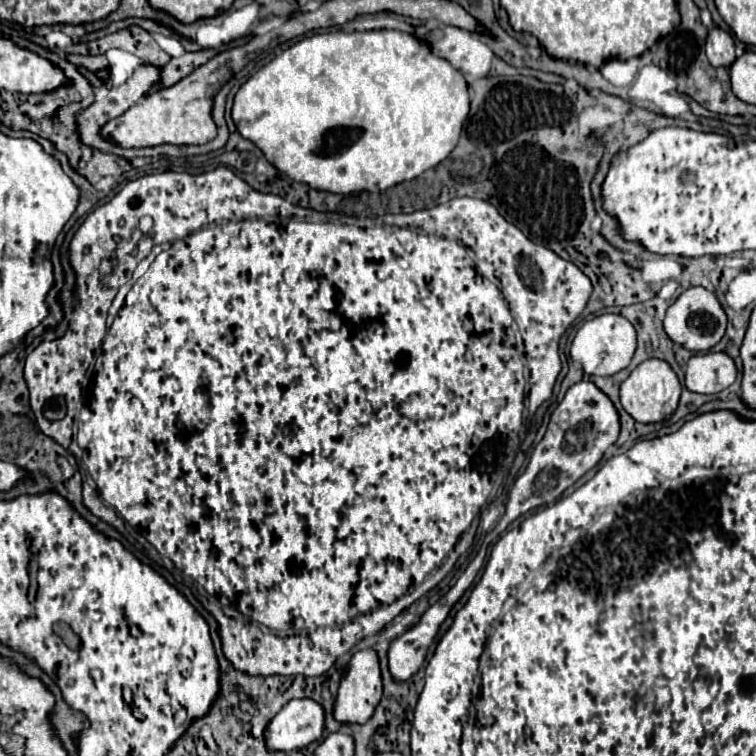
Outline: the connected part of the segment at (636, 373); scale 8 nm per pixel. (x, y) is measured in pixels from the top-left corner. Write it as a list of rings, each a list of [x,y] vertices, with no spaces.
[[[661,359],[643,361],[643,365],[637,365],[631,371],[631,375],[621,383],[623,409],[639,423],[657,423],[671,417],[677,409],[679,395],[681,395],[681,385],[675,371],[669,367],[667,361]]]

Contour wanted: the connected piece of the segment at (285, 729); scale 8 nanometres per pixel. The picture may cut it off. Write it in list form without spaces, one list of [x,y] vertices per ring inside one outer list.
[[[291,699],[267,725],[267,747],[291,753],[317,741],[325,729],[325,709],[309,699]]]

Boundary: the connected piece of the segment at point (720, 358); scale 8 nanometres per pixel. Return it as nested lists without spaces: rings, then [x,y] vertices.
[[[697,353],[687,361],[685,387],[695,393],[719,393],[737,377],[733,359],[727,353]]]

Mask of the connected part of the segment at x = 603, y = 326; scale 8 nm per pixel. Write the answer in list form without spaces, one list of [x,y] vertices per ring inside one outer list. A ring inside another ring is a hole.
[[[605,313],[605,315],[589,319],[577,331],[571,343],[571,359],[579,361],[583,365],[583,371],[589,375],[615,375],[631,363],[633,353],[635,353],[635,329],[629,321],[613,313]]]

